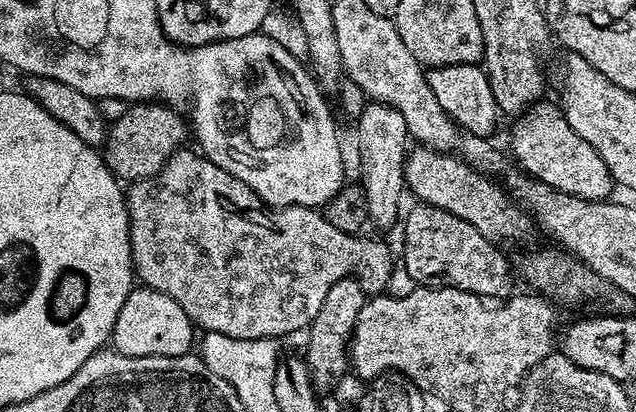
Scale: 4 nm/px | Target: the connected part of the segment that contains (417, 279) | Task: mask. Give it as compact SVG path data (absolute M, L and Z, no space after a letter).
M415 205L408 215L406 212L402 227L403 267L412 279L412 284L452 287L484 297L503 297L508 294L511 271L507 268L506 257L499 252L502 250L496 244L481 237L479 230L469 225L469 221L461 221L461 217L445 209Z

